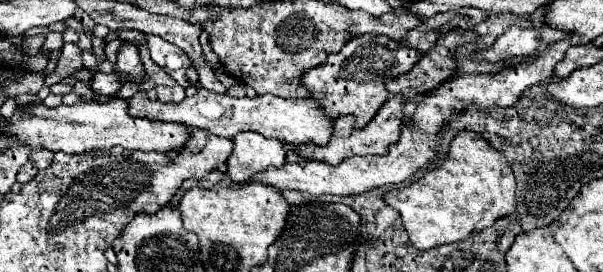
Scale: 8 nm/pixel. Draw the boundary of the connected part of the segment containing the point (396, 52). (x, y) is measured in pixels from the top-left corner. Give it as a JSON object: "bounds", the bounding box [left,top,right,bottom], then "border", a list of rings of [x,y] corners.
{"bounds":[303,34,423,128],"border":[[[363,34],[349,40],[341,48],[341,52],[331,54],[325,64],[307,70],[303,74],[303,86],[311,92],[311,98],[315,98],[323,106],[329,118],[335,120],[339,116],[355,116],[355,128],[363,128],[389,98],[389,92],[385,88],[387,80],[409,72],[421,56],[423,54],[419,50],[403,46],[389,36]]]}

